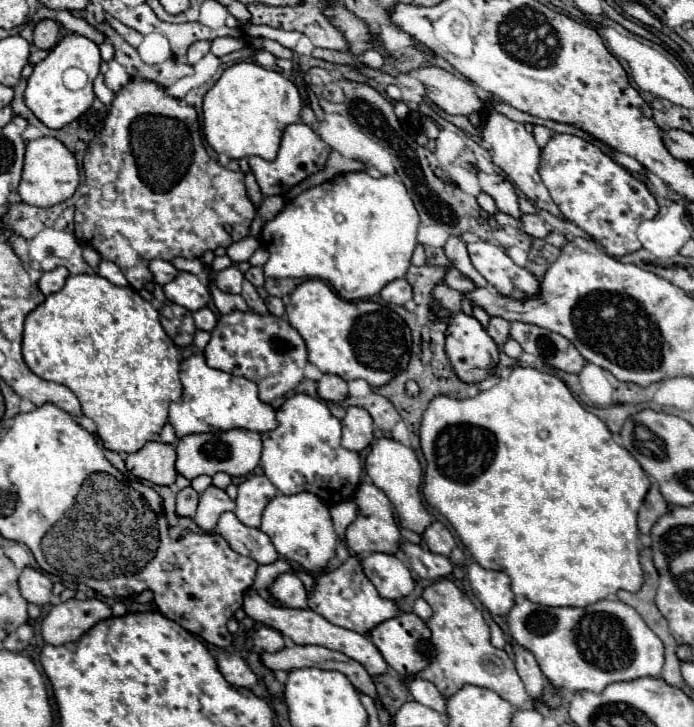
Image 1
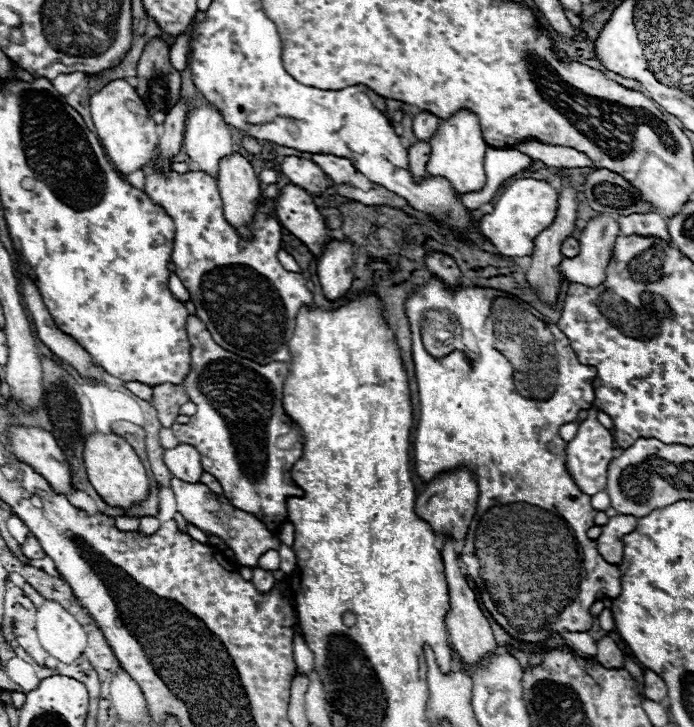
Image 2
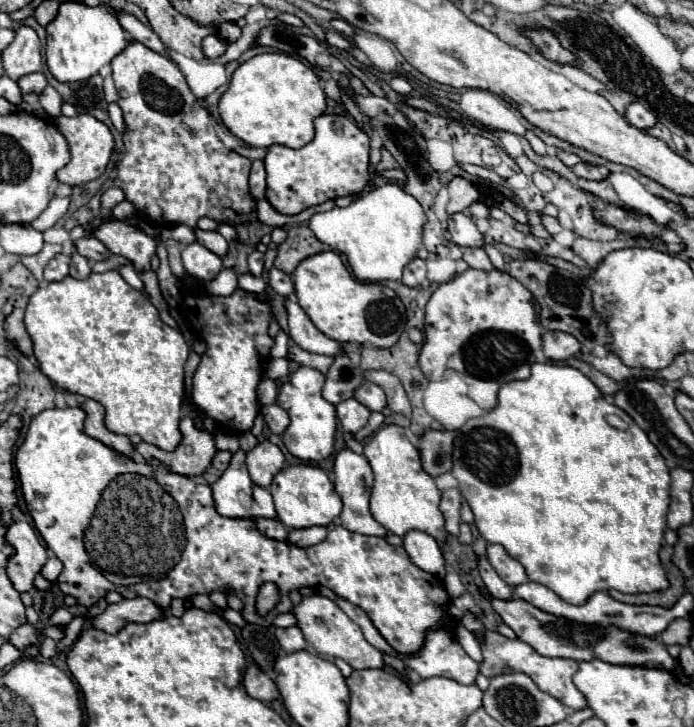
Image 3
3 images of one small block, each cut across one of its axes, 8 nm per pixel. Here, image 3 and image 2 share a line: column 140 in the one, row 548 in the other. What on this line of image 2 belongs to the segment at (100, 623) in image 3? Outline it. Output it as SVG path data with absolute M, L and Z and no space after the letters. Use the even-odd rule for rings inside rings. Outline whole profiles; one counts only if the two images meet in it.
M618 514L612 516L604 526L602 534L598 536L598 552L608 560L610 564L620 564L622 562L622 536L632 532L636 528L636 516L630 514Z

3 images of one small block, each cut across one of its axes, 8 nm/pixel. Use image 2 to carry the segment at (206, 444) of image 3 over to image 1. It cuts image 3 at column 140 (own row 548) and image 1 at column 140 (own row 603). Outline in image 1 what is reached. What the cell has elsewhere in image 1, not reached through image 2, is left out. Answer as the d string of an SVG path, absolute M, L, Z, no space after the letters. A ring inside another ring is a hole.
M148 442L142 450L128 454L126 468L152 484L172 486L176 482L176 448L174 444Z

